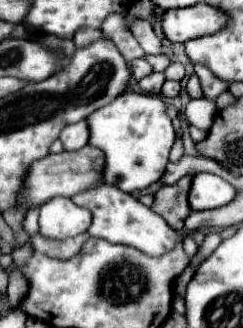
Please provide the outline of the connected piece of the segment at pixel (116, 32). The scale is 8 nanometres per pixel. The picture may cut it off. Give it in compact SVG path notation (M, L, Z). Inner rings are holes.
M108 16L106 24L102 24L102 32L112 38L112 42L116 44L118 52L122 54L122 58L126 62L132 62L136 58L144 58L146 54L140 48L140 44L136 42L136 38L130 32L126 32L120 24L122 24L122 16Z

